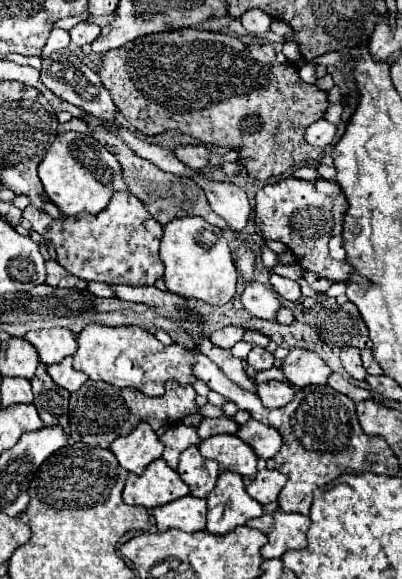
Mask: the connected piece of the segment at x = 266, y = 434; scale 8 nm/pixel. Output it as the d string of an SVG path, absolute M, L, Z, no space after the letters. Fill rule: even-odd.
M253 418L247 420L247 422L239 428L237 436L239 436L245 444L249 444L249 446L253 448L253 452L255 452L259 458L263 458L263 460L273 458L273 456L279 452L281 444L283 444L283 440L281 440L281 436L279 436L279 432L277 432L275 428L265 426L265 424L261 424L261 422L253 420Z

